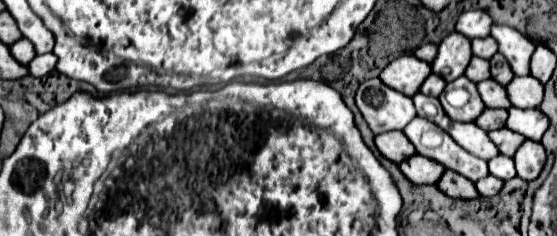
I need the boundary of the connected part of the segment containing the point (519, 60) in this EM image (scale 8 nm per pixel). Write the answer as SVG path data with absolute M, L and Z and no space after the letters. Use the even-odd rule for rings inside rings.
M493 26L491 36L499 42L499 52L507 58L511 64L511 70L515 76L527 76L529 74L529 62L535 52L535 42L517 32L509 26Z

